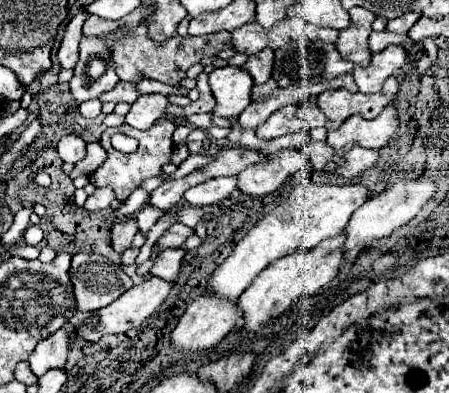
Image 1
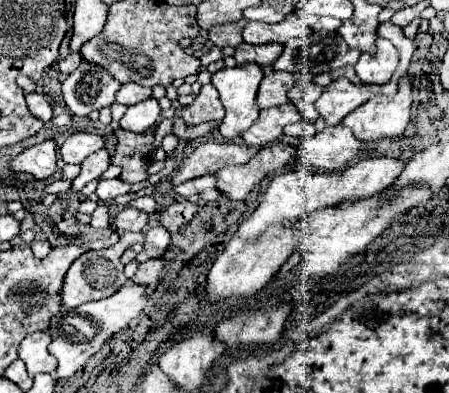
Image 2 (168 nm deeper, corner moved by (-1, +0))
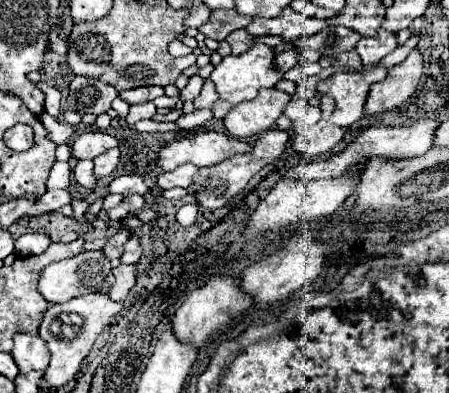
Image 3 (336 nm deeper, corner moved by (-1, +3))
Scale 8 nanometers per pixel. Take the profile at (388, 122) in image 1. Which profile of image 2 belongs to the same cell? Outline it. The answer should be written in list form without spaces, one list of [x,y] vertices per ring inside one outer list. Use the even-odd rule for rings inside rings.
[[[407,77],[399,79],[395,97],[375,97],[363,107],[351,111],[341,125],[349,127],[359,141],[379,141],[401,137],[409,125],[411,83]]]

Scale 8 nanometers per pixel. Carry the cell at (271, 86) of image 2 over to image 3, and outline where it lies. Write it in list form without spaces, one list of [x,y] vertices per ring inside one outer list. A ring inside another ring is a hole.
[[[293,46],[293,48],[289,48],[289,50],[285,50],[285,52],[279,52],[277,56],[275,56],[275,64],[283,70],[283,72],[287,72],[295,62],[297,62],[297,58],[299,58],[299,54],[301,54],[301,50],[299,50],[299,46]]]

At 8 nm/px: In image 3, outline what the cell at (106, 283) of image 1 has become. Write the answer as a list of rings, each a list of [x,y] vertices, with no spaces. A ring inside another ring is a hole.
[[[81,252],[79,256],[61,260],[61,262],[53,262],[49,266],[45,266],[41,270],[39,276],[39,292],[43,294],[43,298],[51,304],[61,304],[67,302],[75,296],[81,294],[89,294],[89,292],[107,292],[107,288],[113,284],[113,274],[111,274],[111,264],[109,260],[99,252]]]

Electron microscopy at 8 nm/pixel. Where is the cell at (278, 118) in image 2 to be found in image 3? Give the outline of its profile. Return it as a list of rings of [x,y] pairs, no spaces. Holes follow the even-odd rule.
[[[263,88],[255,100],[241,102],[229,110],[223,124],[237,138],[251,138],[273,128],[291,96],[277,88]]]

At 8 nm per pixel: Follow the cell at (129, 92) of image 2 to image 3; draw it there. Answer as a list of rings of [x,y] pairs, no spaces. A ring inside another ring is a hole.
[[[143,86],[143,88],[131,88],[131,90],[123,90],[119,92],[119,96],[127,102],[127,104],[137,104],[137,102],[149,102],[155,100],[157,96],[163,96],[163,88],[161,86]]]

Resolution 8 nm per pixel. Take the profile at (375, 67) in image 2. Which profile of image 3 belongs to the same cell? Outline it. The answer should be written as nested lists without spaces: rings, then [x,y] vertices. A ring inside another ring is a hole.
[[[379,28],[377,36],[361,38],[355,48],[357,48],[363,64],[377,64],[383,56],[387,56],[389,52],[393,52],[397,48],[397,36]]]

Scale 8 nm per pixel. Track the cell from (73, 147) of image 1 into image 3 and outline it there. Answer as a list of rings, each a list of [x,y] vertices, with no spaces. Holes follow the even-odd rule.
[[[83,132],[79,134],[73,144],[71,144],[71,154],[77,160],[85,160],[85,158],[97,158],[99,154],[107,152],[109,148],[117,146],[117,138],[107,134],[107,132]]]

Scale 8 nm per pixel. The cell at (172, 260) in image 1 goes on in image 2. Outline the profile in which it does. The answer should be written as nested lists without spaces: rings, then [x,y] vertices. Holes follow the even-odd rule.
[[[151,259],[147,263],[141,263],[133,281],[139,285],[147,285],[147,293],[151,293],[159,285],[159,275],[161,275],[163,267],[165,267],[163,259]]]

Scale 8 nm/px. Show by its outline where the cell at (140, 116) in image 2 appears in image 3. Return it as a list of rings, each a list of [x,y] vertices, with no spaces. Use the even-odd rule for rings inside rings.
[[[141,102],[141,104],[131,104],[129,106],[129,114],[127,114],[127,124],[133,126],[135,122],[139,120],[145,120],[145,118],[153,118],[155,114],[155,104],[153,102]]]

